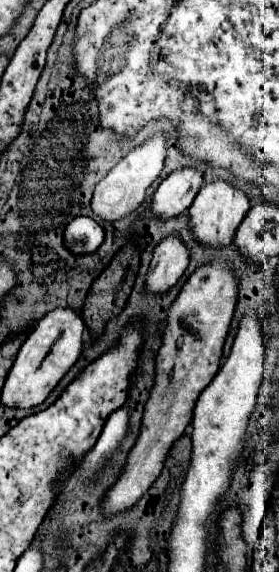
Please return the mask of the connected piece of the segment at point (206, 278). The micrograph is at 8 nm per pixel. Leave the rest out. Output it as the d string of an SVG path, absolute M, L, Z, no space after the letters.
M213 263L199 267L183 285L179 297L173 301L167 313L163 345L155 361L155 385L145 405L141 433L127 455L127 465L121 477L107 491L101 503L101 511L105 515L123 513L137 505L137 501L161 475L165 455L193 419L193 407L197 397L219 371L221 349L229 329L229 321L233 317L235 303L237 287L235 275L231 273L231 263Z

